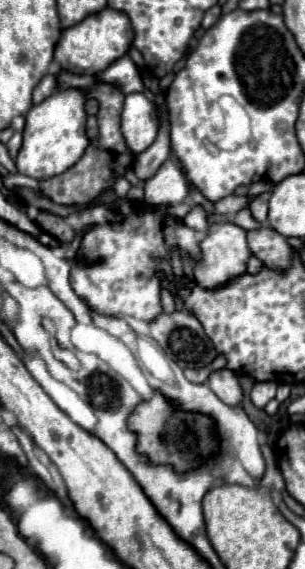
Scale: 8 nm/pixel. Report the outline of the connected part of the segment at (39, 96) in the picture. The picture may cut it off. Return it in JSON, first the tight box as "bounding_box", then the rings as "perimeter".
{"bounding_box":[33,70,57,104],"perimeter":[[[51,70],[41,78],[37,88],[33,90],[33,104],[39,104],[41,100],[45,100],[49,94],[53,94],[53,90],[57,90],[57,74]]]}

